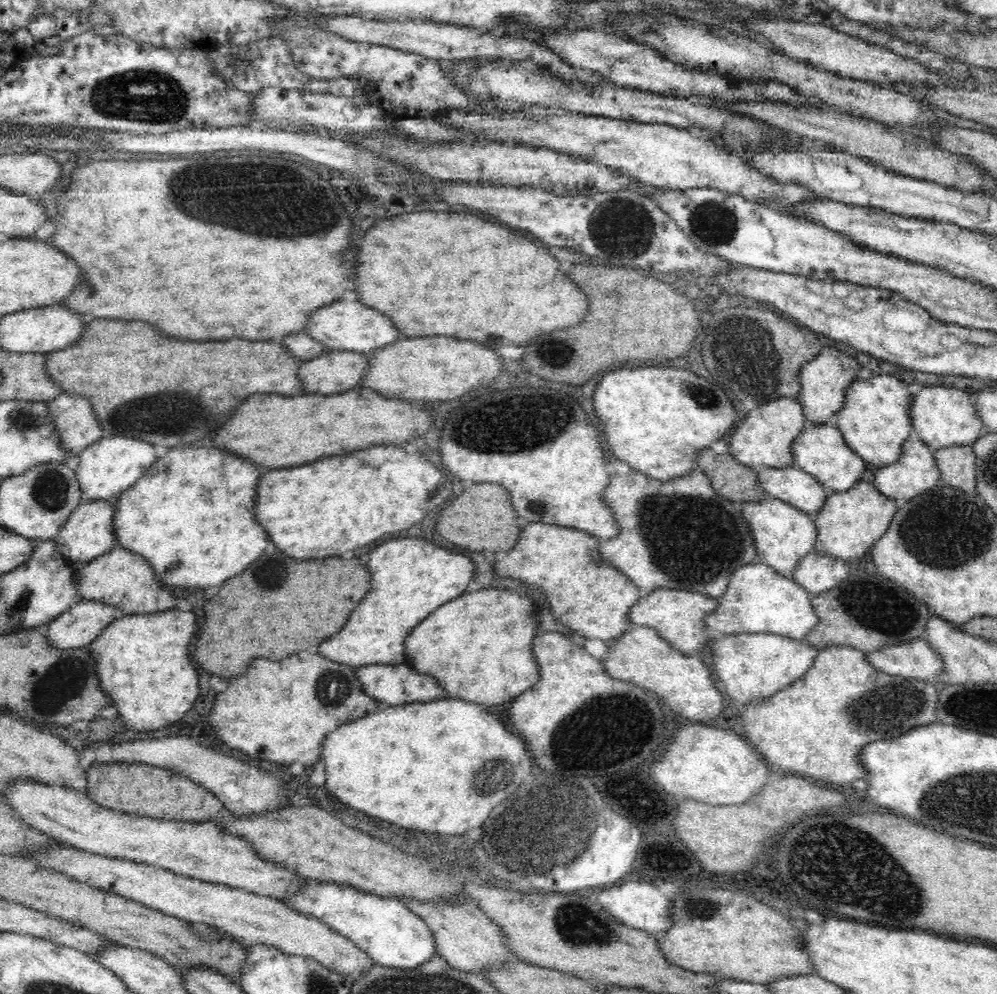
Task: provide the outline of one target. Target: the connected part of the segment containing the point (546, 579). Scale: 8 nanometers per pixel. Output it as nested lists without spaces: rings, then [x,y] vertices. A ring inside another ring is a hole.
[[[532,524],[522,530],[518,544],[512,548],[510,556],[498,562],[500,576],[512,576],[524,580],[526,584],[538,586],[552,604],[554,616],[560,618],[565,626],[575,632],[582,632],[584,638],[598,638],[606,644],[614,643],[622,634],[631,629],[630,611],[641,598],[639,588],[630,582],[627,576],[616,570],[608,561],[604,561],[600,552],[600,541],[583,530],[564,528],[563,526],[542,526]]]

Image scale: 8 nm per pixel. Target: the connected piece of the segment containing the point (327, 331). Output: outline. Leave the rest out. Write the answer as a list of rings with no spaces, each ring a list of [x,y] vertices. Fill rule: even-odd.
[[[336,302],[332,306],[322,308],[310,320],[308,330],[316,340],[326,345],[327,351],[352,351],[369,355],[404,338],[388,316],[364,306],[362,302]]]

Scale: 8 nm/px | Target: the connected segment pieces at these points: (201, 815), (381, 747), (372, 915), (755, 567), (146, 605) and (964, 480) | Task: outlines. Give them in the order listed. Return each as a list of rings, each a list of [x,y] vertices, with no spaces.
[[[94,764],[86,772],[88,777],[88,788],[84,791],[87,798],[90,798],[97,806],[119,811],[125,814],[140,815],[156,820],[176,822],[209,822],[214,819],[223,809],[223,803],[206,788],[186,778],[176,776],[170,770],[156,768],[156,766],[144,766],[144,764]]]
[[[442,699],[432,702],[416,702],[416,704],[408,704],[408,706],[390,706],[388,710],[380,708],[382,712],[370,714],[358,722],[346,724],[342,728],[338,728],[336,732],[330,734],[330,738],[324,744],[324,762],[328,766],[328,781],[323,793],[327,793],[331,798],[343,803],[353,809],[362,811],[368,816],[376,816],[380,820],[388,820],[392,824],[398,824],[402,828],[410,830],[422,830],[422,832],[436,832],[436,834],[448,834],[448,836],[456,836],[456,834],[464,834],[470,828],[480,828],[484,824],[484,820],[488,818],[488,814],[492,812],[494,806],[498,806],[500,802],[504,802],[510,794],[516,792],[516,788],[522,784],[522,780],[532,772],[532,760],[530,754],[524,750],[524,742],[506,730],[506,726],[492,714],[488,714],[482,706],[478,710],[468,710],[468,702],[465,700]]]
[[[304,879],[295,891],[287,892],[282,901],[292,911],[315,918],[332,932],[350,940],[376,965],[412,968],[426,962],[435,953],[426,923],[394,897],[382,897],[352,885]]]
[[[764,562],[744,566],[734,572],[721,604],[706,618],[706,626],[726,634],[776,634],[804,641],[820,624],[811,594],[792,577],[785,577]]]
[[[118,545],[78,568],[76,588],[78,598],[116,605],[121,615],[156,614],[168,608],[178,608],[180,600],[190,598],[188,588],[182,590],[178,586],[164,586],[142,555]]]
[[[948,446],[935,454],[942,484],[977,493],[976,453],[973,446]]]

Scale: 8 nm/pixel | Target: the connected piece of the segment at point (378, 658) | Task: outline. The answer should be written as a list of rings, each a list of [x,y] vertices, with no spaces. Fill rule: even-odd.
[[[424,538],[390,540],[378,546],[370,558],[372,588],[368,596],[352,612],[344,630],[320,646],[320,654],[354,668],[404,663],[408,634],[432,610],[464,594],[474,580],[474,570],[472,558],[426,544]]]

